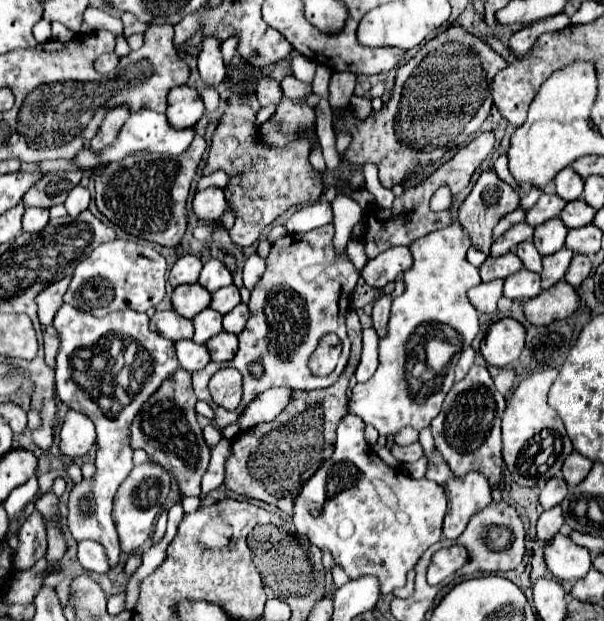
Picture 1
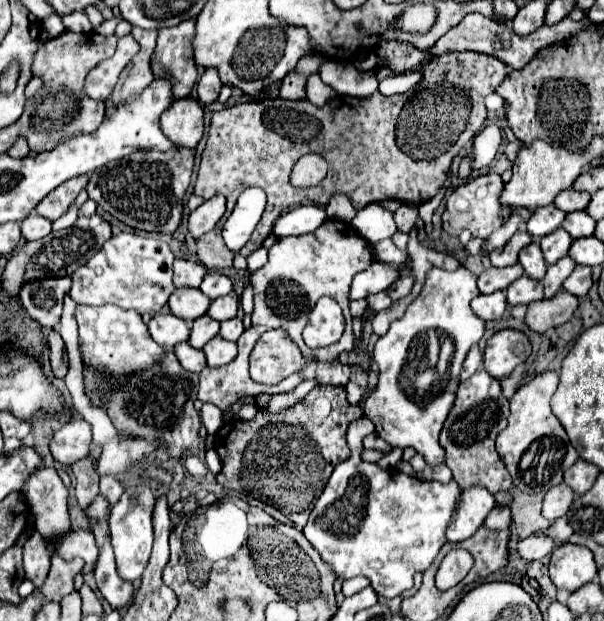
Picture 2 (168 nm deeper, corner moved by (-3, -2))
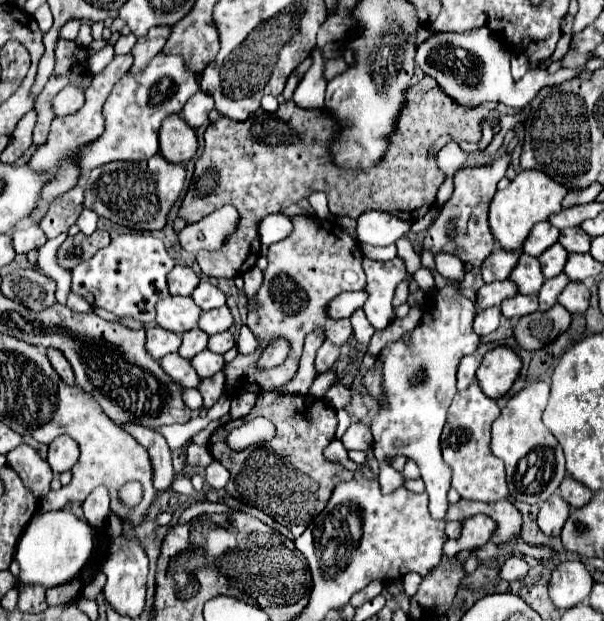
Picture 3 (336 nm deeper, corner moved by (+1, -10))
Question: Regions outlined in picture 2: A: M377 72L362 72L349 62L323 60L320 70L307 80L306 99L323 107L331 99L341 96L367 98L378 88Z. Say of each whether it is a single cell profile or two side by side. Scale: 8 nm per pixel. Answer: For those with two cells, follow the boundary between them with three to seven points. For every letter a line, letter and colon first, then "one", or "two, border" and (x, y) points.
A: two, border (318, 72), (320, 78), (338, 94)

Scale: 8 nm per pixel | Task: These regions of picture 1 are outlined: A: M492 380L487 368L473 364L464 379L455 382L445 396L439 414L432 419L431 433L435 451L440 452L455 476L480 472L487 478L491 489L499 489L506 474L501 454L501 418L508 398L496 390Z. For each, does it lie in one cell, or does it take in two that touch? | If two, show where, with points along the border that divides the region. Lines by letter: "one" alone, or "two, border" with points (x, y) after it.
A: one

